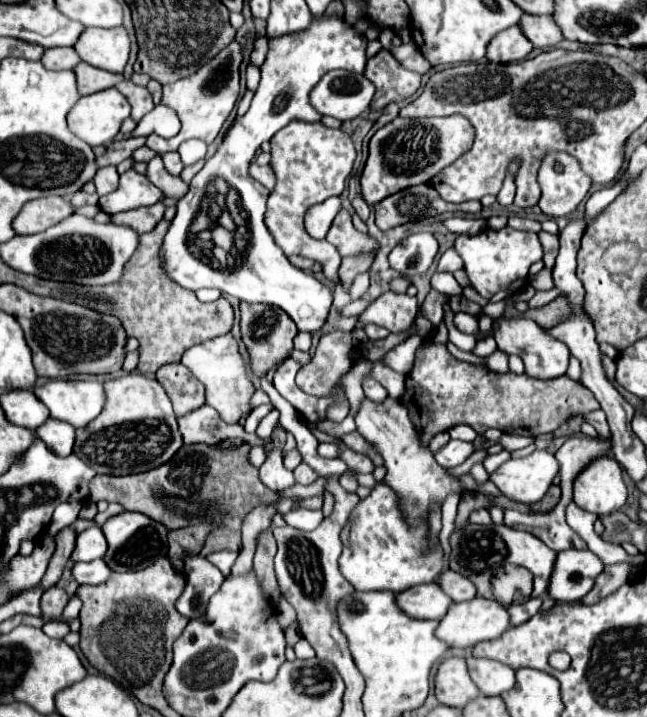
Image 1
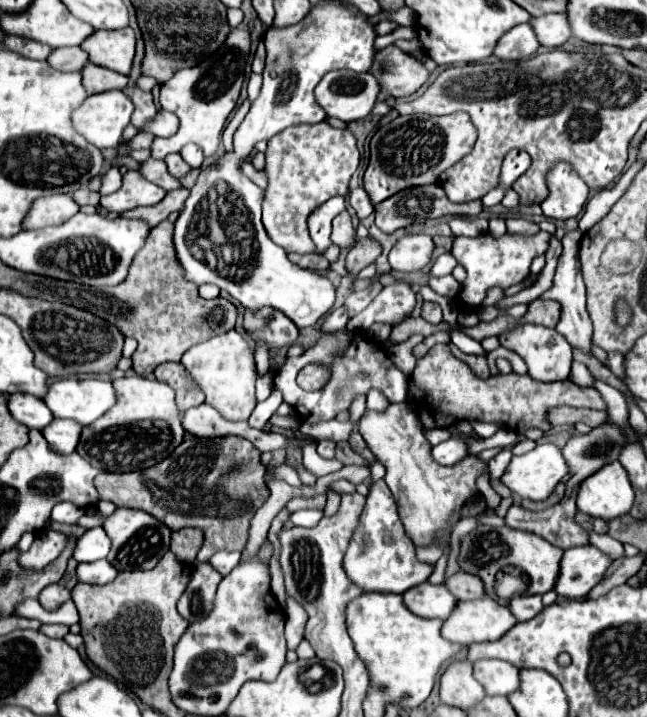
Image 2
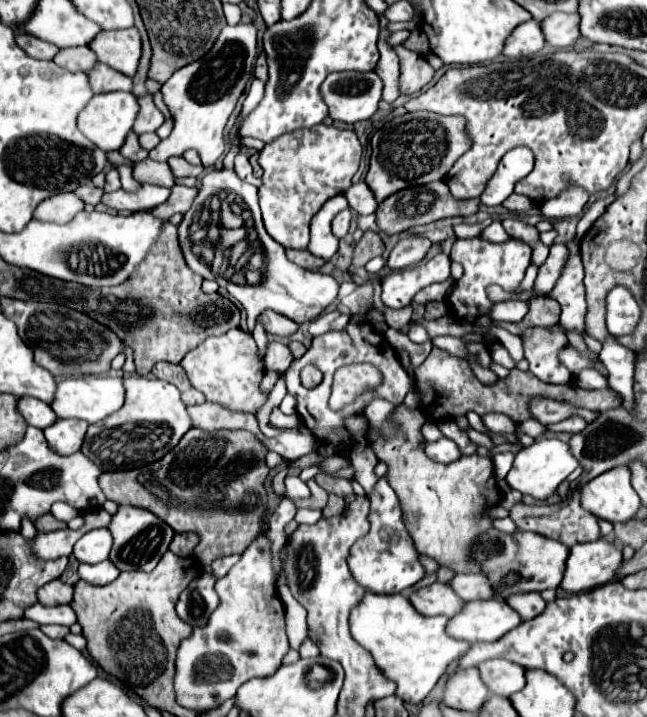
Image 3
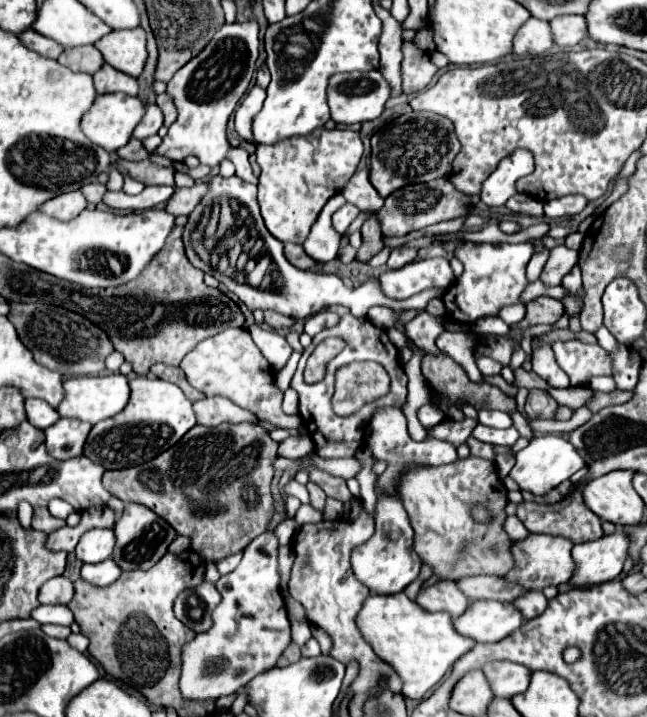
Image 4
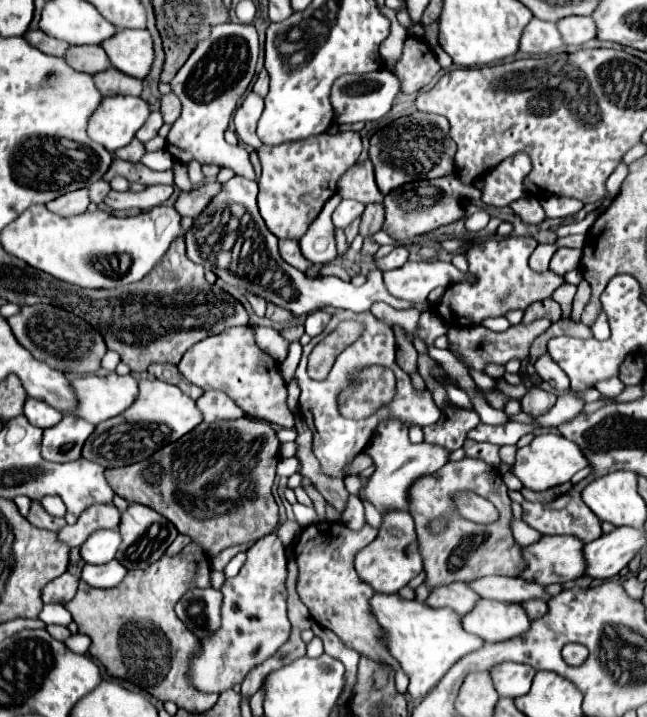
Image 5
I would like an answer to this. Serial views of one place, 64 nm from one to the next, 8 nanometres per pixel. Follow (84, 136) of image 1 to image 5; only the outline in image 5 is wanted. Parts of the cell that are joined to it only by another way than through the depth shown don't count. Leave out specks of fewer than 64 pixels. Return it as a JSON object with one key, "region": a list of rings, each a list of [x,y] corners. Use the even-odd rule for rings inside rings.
{"region":[[[106,96],[88,118],[88,136],[108,152],[130,144],[150,114],[148,104],[136,96]]]}

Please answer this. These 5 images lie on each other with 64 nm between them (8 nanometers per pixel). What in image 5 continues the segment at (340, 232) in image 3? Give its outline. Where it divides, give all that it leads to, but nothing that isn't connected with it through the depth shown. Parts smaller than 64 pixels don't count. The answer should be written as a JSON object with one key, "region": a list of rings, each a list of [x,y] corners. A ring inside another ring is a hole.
{"region":[[[342,200],[340,206],[332,214],[332,222],[336,228],[346,228],[354,218],[358,218],[364,212],[364,206],[354,200]]]}

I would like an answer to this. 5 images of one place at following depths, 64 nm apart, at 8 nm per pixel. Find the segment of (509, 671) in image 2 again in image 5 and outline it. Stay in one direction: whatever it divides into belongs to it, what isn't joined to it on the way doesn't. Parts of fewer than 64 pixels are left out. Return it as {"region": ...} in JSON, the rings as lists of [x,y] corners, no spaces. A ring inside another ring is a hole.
{"region":[[[502,662],[490,668],[490,676],[496,692],[506,698],[518,698],[528,694],[534,674],[536,670],[532,666],[524,666],[516,662]]]}

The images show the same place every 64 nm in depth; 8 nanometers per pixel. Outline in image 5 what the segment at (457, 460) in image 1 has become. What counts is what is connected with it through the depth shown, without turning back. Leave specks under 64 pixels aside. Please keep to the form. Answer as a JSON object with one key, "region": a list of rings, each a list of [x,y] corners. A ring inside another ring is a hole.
{"region":[[[384,420],[374,430],[374,436],[370,438],[370,446],[366,446],[366,452],[376,464],[376,472],[370,476],[366,486],[362,488],[362,494],[384,514],[388,510],[408,510],[408,488],[414,480],[418,480],[424,474],[436,472],[448,462],[450,452],[444,450],[438,444],[412,444],[408,440],[408,428],[400,420]]]}

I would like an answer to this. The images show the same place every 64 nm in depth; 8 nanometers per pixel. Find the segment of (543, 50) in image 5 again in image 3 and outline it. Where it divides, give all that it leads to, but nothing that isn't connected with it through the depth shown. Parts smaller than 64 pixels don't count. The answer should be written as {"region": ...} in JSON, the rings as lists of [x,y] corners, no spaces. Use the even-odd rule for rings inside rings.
{"region":[[[528,20],[522,26],[514,28],[514,34],[508,36],[508,40],[504,42],[504,50],[502,54],[508,58],[528,58],[534,56],[536,52],[540,52],[544,48],[544,38],[542,38],[542,30],[538,26],[538,22]]]}

